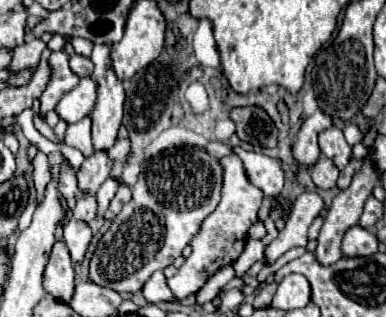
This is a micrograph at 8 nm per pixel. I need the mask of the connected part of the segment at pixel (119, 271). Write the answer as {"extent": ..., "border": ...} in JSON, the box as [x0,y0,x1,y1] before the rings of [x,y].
{"extent":[90,145,224,293],"border":[[[178,145],[164,149],[158,155],[146,159],[142,163],[142,173],[136,185],[132,187],[132,199],[122,207],[122,211],[112,221],[110,229],[98,241],[98,247],[90,261],[90,279],[118,293],[140,291],[154,271],[172,265],[172,261],[180,257],[182,249],[190,245],[192,237],[200,231],[202,221],[218,207],[222,191],[222,175],[224,169],[220,161],[202,147]]]}

